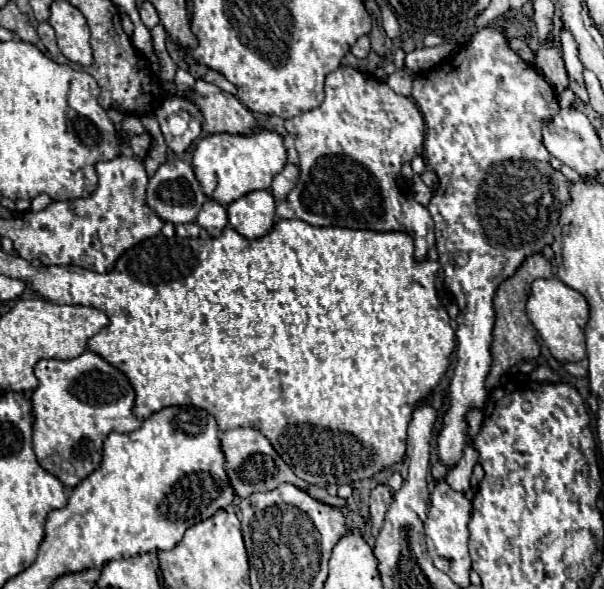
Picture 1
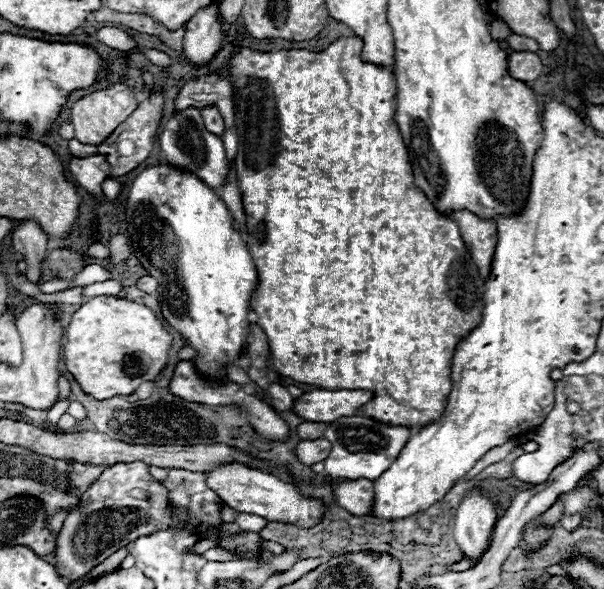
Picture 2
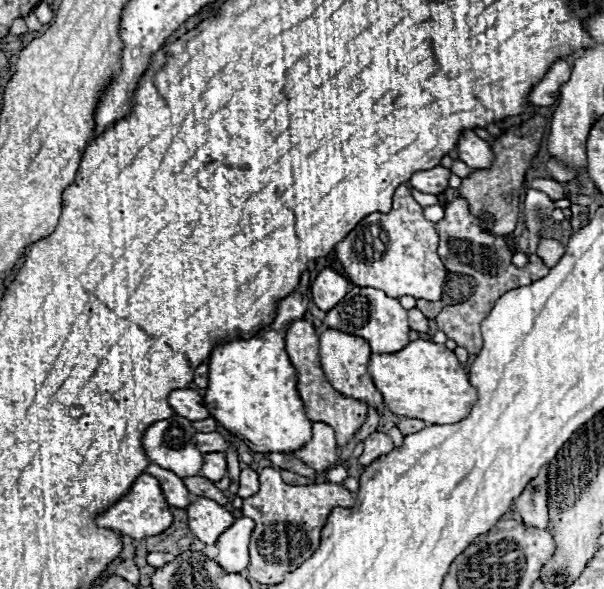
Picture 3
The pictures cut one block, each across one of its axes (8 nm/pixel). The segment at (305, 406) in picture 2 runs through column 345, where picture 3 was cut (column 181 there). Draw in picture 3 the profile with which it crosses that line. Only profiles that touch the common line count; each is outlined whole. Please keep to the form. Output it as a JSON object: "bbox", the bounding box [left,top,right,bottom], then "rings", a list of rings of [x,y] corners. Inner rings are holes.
{"bbox":[168,388,210,422],"rings":[[[184,388],[184,390],[174,390],[170,396],[168,396],[168,404],[172,406],[172,410],[176,410],[178,416],[182,418],[188,418],[192,422],[196,420],[206,420],[210,414],[204,406],[204,400],[202,396],[196,392],[196,390],[190,390],[190,388]]]}

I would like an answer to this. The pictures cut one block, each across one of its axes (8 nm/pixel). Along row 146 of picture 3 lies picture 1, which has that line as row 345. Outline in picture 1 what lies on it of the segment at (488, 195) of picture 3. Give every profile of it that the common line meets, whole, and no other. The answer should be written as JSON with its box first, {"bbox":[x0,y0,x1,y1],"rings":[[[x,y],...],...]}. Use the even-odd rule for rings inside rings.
{"bbox":[486,254,552,392],"rings":[[[534,254],[534,256],[526,258],[526,262],[516,270],[516,274],[512,278],[508,278],[498,288],[496,298],[493,300],[495,324],[492,342],[492,368],[490,368],[490,374],[486,378],[486,390],[488,392],[501,385],[501,376],[510,366],[524,360],[534,360],[540,354],[540,346],[536,342],[536,330],[526,316],[526,300],[528,300],[528,294],[530,294],[530,284],[536,278],[550,278],[550,276],[552,276],[550,262],[542,254]]]}

